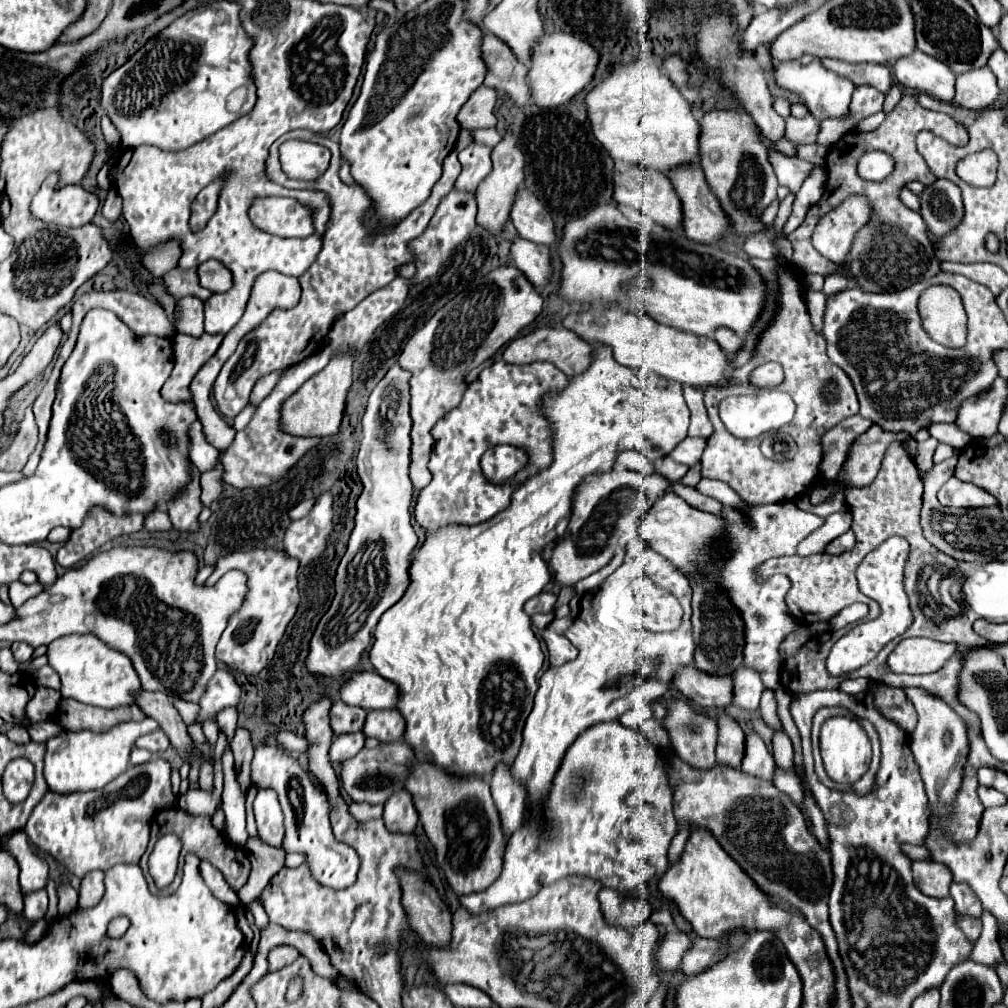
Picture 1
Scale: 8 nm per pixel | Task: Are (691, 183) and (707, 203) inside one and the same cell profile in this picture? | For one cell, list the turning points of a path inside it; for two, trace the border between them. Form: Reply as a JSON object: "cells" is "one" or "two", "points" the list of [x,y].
{"cells":"one","points":[[703,186]]}

